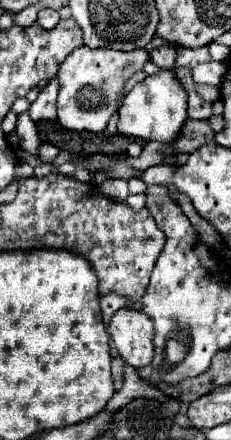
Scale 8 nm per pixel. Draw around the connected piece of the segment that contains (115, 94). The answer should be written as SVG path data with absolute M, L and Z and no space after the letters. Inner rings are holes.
M85 45L73 49L57 71L59 95L57 95L57 115L63 127L71 131L91 131L101 133L107 121L123 101L123 85L135 73L141 71L149 61L147 51L121 53L115 49L89 49Z

